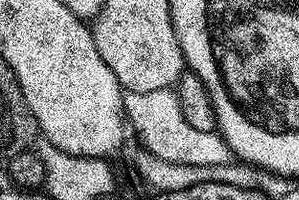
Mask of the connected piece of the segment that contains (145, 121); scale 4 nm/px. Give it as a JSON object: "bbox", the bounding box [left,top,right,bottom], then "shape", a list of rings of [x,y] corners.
{"bbox":[122,88,232,165],"shape":[[[173,88],[160,91],[123,92],[122,102],[126,108],[129,124],[138,128],[138,137],[144,149],[160,159],[186,165],[231,164],[232,154],[221,133],[196,131],[184,119],[181,101]]]}

